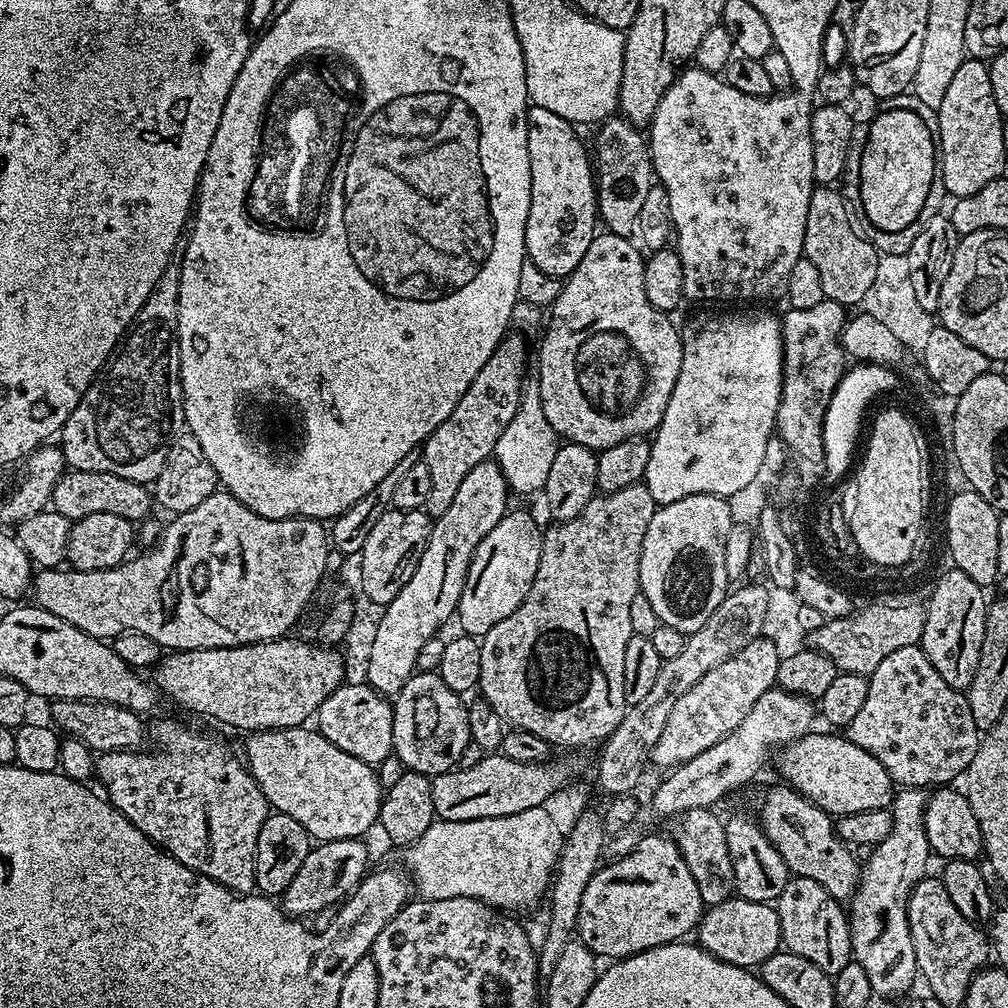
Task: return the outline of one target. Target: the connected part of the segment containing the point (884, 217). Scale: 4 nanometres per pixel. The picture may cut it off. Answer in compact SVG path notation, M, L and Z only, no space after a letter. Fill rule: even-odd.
M892 108L872 120L868 128L868 137L864 146L859 149L861 154L860 168L860 207L863 219L874 228L882 231L900 231L906 226L917 223L921 219L920 211L926 202L930 190L931 178L938 169L938 148L934 143L934 132L916 112L908 108Z

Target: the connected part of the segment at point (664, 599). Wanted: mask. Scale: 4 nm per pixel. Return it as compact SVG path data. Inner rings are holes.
M690 494L678 502L659 505L654 518L650 518L640 555L640 591L650 598L650 606L654 606L654 614L658 614L660 622L674 626L674 630L691 634L702 629L710 614L725 603L724 591L730 578L726 574L724 539L734 522L732 508L728 504L731 503L723 496Z

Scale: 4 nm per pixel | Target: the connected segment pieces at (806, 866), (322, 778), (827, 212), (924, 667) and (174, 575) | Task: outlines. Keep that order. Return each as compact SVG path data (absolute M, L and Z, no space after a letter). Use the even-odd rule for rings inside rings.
M787 786L772 788L760 804L758 823L770 842L782 854L792 876L814 878L834 899L847 901L860 881L861 865L845 841L841 840L833 817L810 802L801 792Z
M308 726L272 728L269 732L253 732L245 740L243 759L269 805L277 812L290 814L313 841L360 838L372 823L379 821L382 789L375 767L354 758L354 754L346 754L346 750L338 750L320 731Z
M832 186L813 187L810 208L806 210L803 259L814 262L814 270L818 270L818 278L822 281L824 299L845 306L859 305L866 290L874 286L874 274L878 274L880 258L871 241L854 232L844 209L842 192Z
M906 646L894 650L868 676L868 693L866 702L862 702L862 710L854 714L854 722L846 725L846 735L854 746L862 746L886 770L894 774L897 785L905 788L923 788L944 786L955 776L963 777L967 773L974 754L980 749L982 729L974 722L974 714L970 714L967 695L959 688L951 688L934 670L930 658L919 646Z
M217 490L213 492L206 502L198 502L194 510L173 515L172 520L164 528L160 541L149 552L144 552L140 557L129 558L116 568L106 570L90 570L89 572L77 572L67 567L42 568L33 575L30 585L30 596L33 596L35 607L44 608L50 614L70 622L78 630L82 630L88 636L95 636L97 640L111 641L113 637L124 632L137 632L146 634L146 638L154 638L161 649L189 652L199 648L237 648L243 644L262 644L265 640L278 640L289 635L288 632L296 624L296 619L304 612L304 607L312 600L320 579L328 572L328 553L330 551L330 536L325 525L318 520L305 520L293 518L290 520L271 520L262 518L262 514L254 514L238 498L234 498L229 492Z

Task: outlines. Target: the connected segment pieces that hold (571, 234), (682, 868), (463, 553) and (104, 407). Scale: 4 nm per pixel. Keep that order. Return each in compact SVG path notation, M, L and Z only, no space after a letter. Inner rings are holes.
M535 106L528 109L528 153L530 154L530 182L532 183L532 201L530 202L530 210L526 218L526 242L524 243L524 251L527 259L534 262L534 266L538 266L538 270L542 270L546 274L557 278L567 278L578 266L578 262L582 262L582 254L586 254L586 250L590 250L590 242L592 237L598 232L598 213L596 210L596 181L594 179L594 164L590 159L590 152L584 149L584 144L580 141L577 129L566 118L558 118L558 114L553 114L551 110L538 108Z
M667 835L637 839L636 847L628 856L608 863L612 864L604 864L591 873L582 894L575 929L578 940L597 957L623 958L663 944L674 944L683 941L687 937L684 935L699 925L706 905L702 894L698 894L698 882L694 882L694 874L690 874L678 846Z
M489 458L462 478L462 487L458 489L454 502L450 502L446 514L435 517L426 550L414 574L410 574L410 582L398 590L389 604L383 605L381 612L384 613L376 624L372 645L368 648L366 683L381 696L392 698L402 690L404 683L417 671L418 650L422 650L422 646L441 631L439 628L451 616L453 619L457 615L474 550L506 515L508 496L510 489L502 470L495 459Z
M173 262L166 266L162 278L154 282L154 290L133 318L132 327L112 353L108 363L96 373L95 380L78 402L78 406L74 406L70 418L66 418L58 433L58 447L63 452L64 463L69 469L77 472L118 474L118 478L130 478L145 486L151 485L162 472L166 451L164 419L168 416L168 395L174 392L174 386L180 382L179 285L180 266Z

